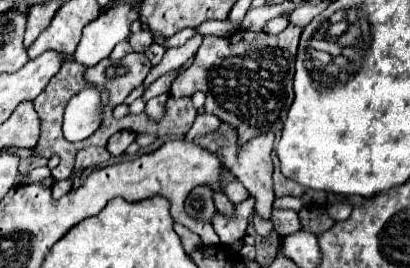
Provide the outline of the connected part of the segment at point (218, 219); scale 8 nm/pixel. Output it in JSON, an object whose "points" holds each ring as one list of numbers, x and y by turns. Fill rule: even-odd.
{"points":[[249,197,243,203,235,205,235,215,233,217,225,217,221,213,215,215,213,229,219,235,223,245,231,245,231,243,239,241,245,235,247,221,249,221,249,217,253,213,253,207,255,207,255,197]]}

